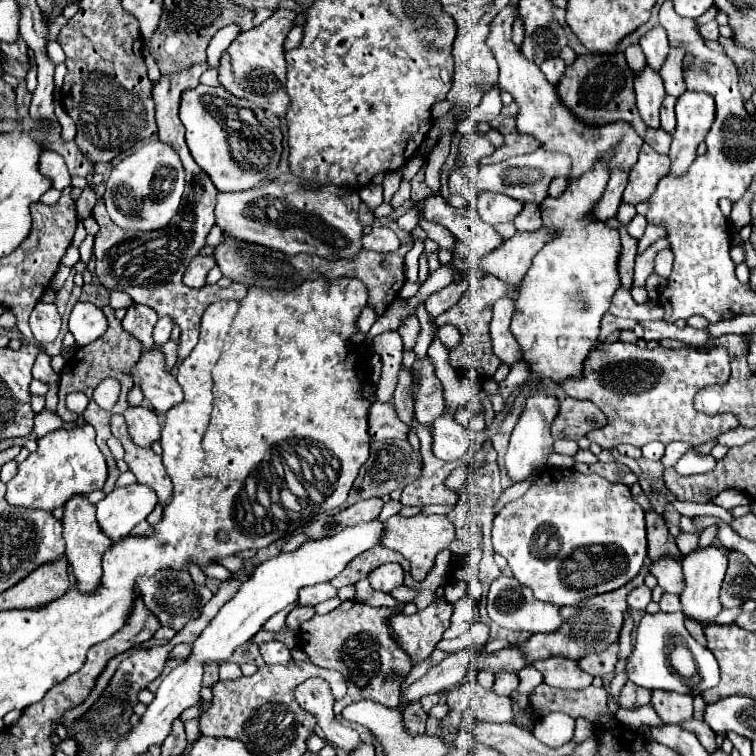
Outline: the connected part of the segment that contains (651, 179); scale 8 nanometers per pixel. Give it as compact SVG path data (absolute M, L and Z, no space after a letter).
M643 144L639 160L629 174L629 184L623 192L623 202L635 206L639 202L649 200L659 178L665 176L667 172L669 172L669 156L661 156L659 152L653 152L653 148Z

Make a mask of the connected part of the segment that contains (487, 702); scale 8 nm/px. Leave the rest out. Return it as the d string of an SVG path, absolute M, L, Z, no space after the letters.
M479 682L461 684L461 688L453 688L447 692L449 714L443 720L445 730L459 730L461 716L465 708L473 708L477 720L485 722L511 722L511 698L497 696L493 690L483 688Z

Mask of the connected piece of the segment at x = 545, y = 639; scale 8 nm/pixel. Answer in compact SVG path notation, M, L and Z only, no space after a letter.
M631 580L629 584L601 596L589 596L589 600L579 600L575 606L563 606L561 608L561 618L563 624L557 628L557 632L549 634L533 634L529 640L519 642L517 646L521 648L519 652L527 660L527 664L533 664L535 660L545 660L551 656L563 656L569 660L579 660L587 654L603 652L609 648L609 644L615 644L619 640L619 632L623 628L625 612L627 608L627 594L641 586L643 580Z

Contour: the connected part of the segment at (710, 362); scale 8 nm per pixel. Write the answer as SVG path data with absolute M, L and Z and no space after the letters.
M613 342L595 348L585 360L583 378L567 380L561 388L577 398L589 400L607 416L607 424L587 436L601 448L615 448L619 444L645 446L647 442L689 442L697 448L703 442L715 440L719 434L739 426L733 414L707 416L693 408L693 396L709 384L725 384L729 380L729 354L725 346L711 346L707 350L681 348L665 350L661 346L649 350L637 344Z

